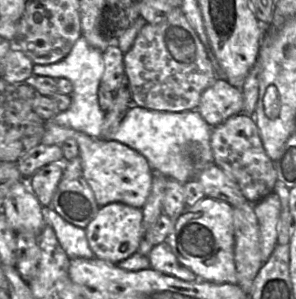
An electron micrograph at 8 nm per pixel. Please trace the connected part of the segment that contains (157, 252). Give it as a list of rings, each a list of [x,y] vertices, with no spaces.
[[[166,241],[152,247],[149,255],[150,268],[180,280],[193,282],[197,275],[179,262]]]

